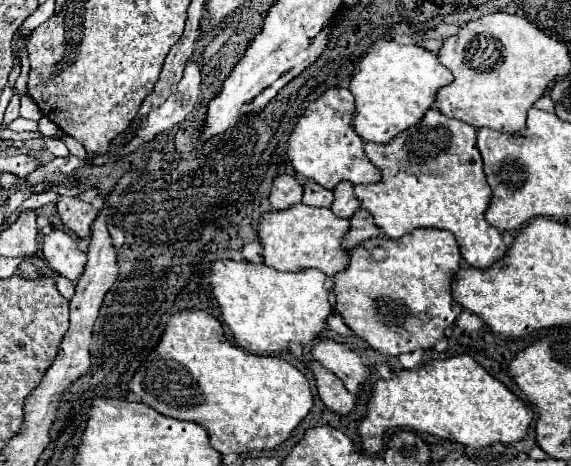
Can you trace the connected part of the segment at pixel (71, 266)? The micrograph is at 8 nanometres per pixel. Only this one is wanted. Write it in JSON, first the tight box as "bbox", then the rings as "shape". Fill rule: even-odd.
{"bbox":[42,230,86,282],"shape":[[[52,230],[52,234],[44,236],[42,240],[42,254],[54,272],[72,282],[80,280],[80,274],[86,266],[86,252],[80,250],[72,236],[60,230]]]}

